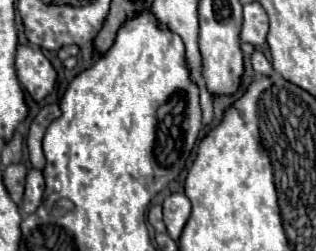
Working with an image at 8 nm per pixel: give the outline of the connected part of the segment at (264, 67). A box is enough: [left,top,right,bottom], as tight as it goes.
[251,51,275,77]

